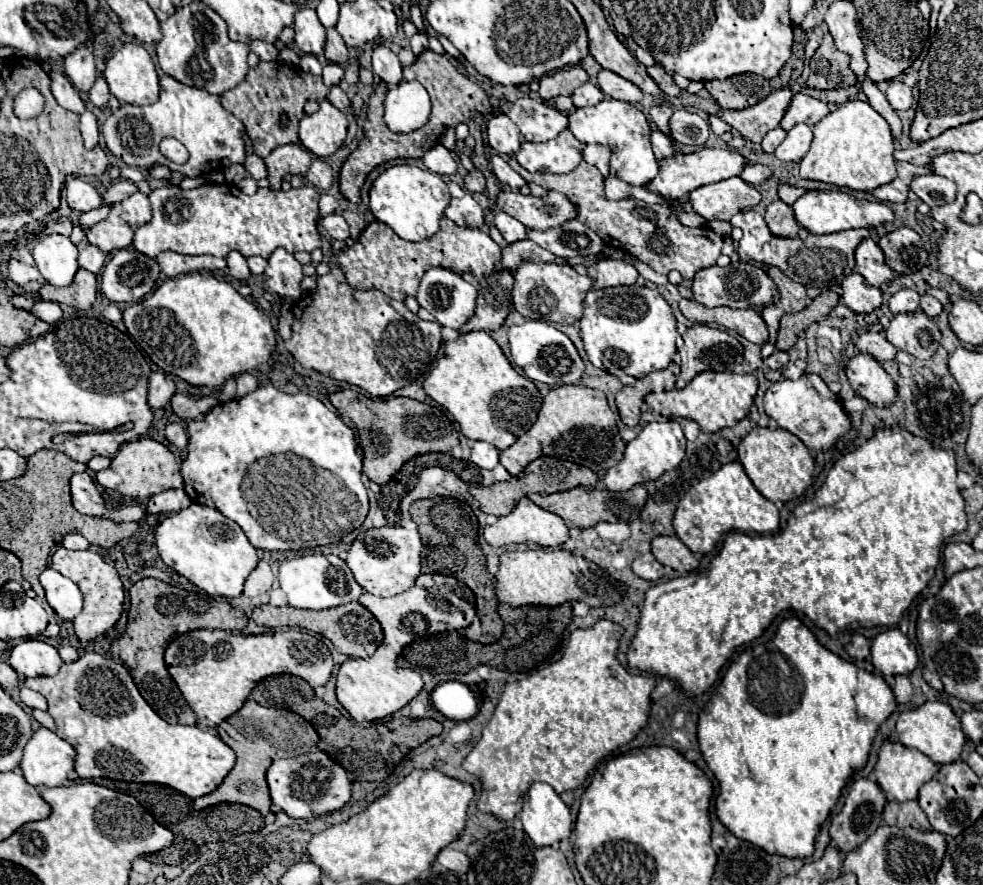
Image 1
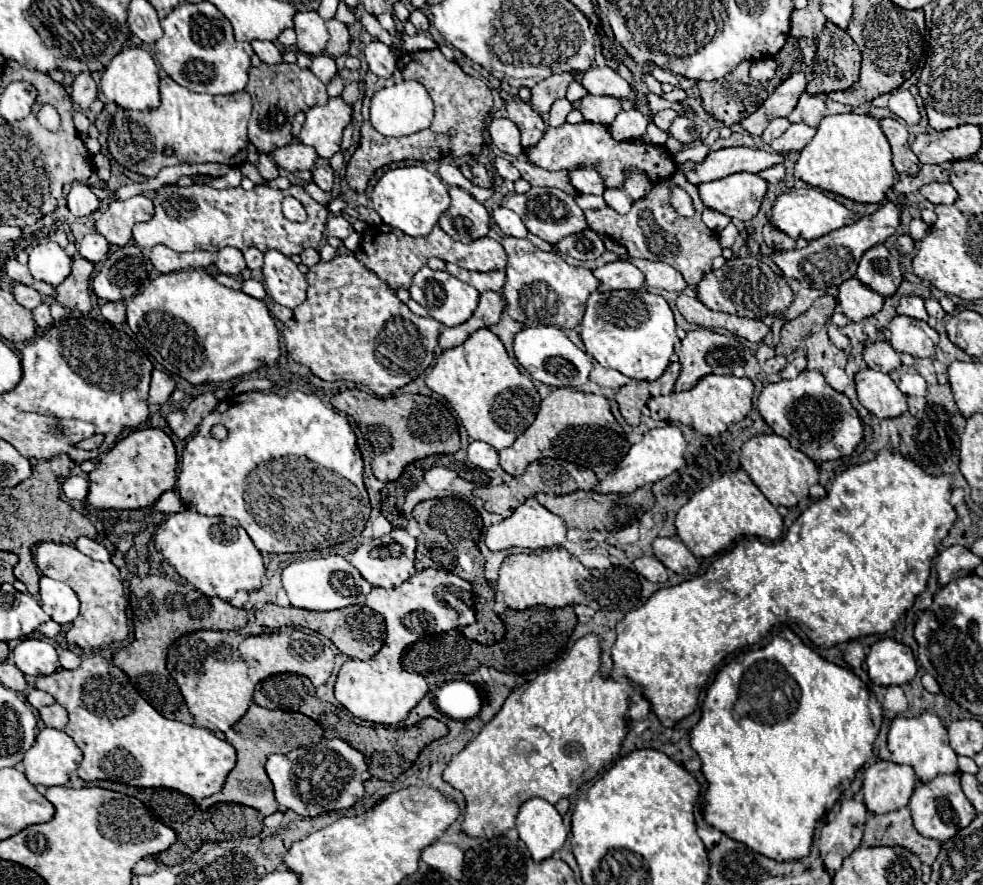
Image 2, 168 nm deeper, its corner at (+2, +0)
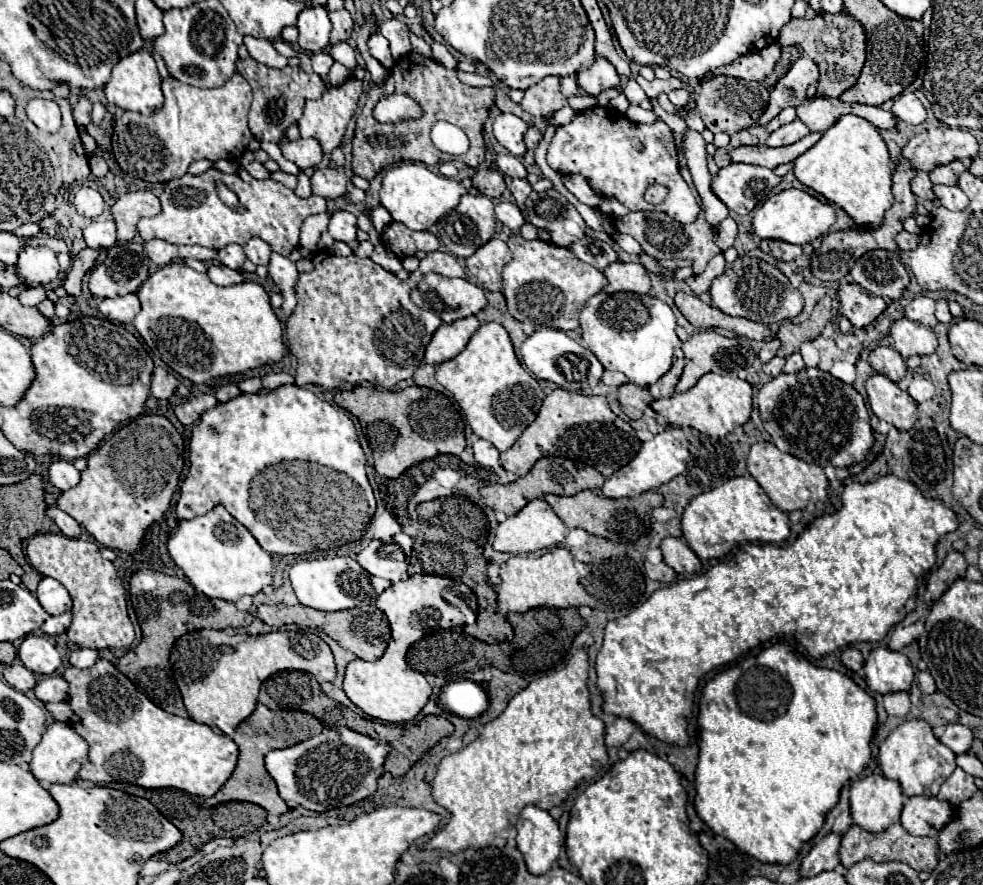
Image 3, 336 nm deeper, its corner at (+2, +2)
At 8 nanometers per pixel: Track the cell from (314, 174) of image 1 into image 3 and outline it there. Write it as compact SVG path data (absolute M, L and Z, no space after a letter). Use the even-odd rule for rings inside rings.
M334 166L334 168L316 168L314 176L310 178L312 184L312 194L318 194L322 198L342 198L346 194L346 174L344 166Z

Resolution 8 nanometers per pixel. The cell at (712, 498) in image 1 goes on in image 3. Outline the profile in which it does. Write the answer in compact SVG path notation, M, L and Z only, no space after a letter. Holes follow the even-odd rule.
M736 476L722 486L696 496L682 514L682 532L698 558L722 558L736 544L748 542L786 542L790 536L788 514L778 510L752 476Z

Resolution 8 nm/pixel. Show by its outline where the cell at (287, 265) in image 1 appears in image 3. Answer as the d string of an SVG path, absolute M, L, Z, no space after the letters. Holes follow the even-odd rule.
M272 252L270 264L268 264L268 274L276 282L276 286L280 288L280 294L284 296L284 304L282 304L284 314L290 316L294 312L294 308L296 308L294 286L296 286L296 280L298 280L298 270L296 270L294 262L288 260L282 254Z

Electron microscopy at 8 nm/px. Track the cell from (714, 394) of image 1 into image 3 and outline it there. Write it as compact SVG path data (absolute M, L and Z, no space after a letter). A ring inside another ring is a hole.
M704 374L696 386L682 394L674 394L672 398L660 398L651 404L652 410L666 418L666 426L690 426L700 434L712 438L724 438L736 426L742 426L750 420L752 412L752 386L734 376L720 374Z

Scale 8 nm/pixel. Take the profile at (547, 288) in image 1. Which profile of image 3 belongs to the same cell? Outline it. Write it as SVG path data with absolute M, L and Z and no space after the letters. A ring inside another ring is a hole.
M520 234L510 236L512 262L502 270L502 294L508 312L520 322L548 326L558 330L576 330L578 316L588 298L598 294L606 284L606 276L594 266L578 260L568 248L560 248L544 240L524 240Z

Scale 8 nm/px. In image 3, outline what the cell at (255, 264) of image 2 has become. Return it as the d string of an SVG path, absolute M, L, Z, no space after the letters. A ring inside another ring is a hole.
M252 238L252 240L248 240L248 244L244 246L244 252L246 252L246 256L248 256L254 264L262 264L262 266L268 264L270 254L272 254L270 246L268 246L262 238Z

